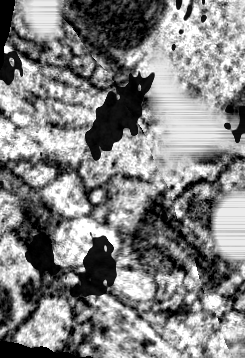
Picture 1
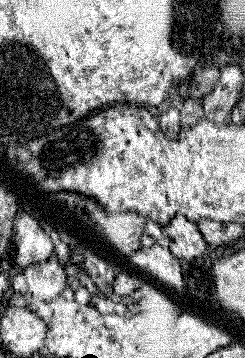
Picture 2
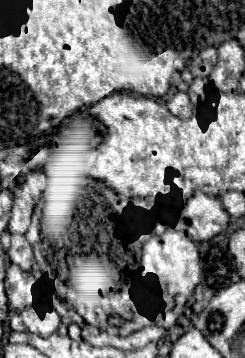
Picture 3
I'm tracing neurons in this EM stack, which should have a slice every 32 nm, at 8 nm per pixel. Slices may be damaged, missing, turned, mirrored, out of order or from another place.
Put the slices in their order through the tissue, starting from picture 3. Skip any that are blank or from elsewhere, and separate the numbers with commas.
3, 2, 1

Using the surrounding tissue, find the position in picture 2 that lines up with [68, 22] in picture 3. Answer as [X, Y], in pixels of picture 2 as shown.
[88, 24]

